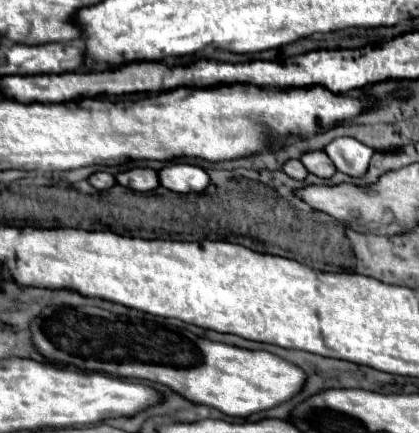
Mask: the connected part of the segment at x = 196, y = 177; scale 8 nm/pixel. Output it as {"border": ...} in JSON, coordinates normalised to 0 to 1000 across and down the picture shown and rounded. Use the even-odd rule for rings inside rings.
{"border":[[[418,376],[379,395],[379,423],[403,441],[456,446],[456,441],[484,441],[499,423],[499,409],[480,386],[451,376]]]}

